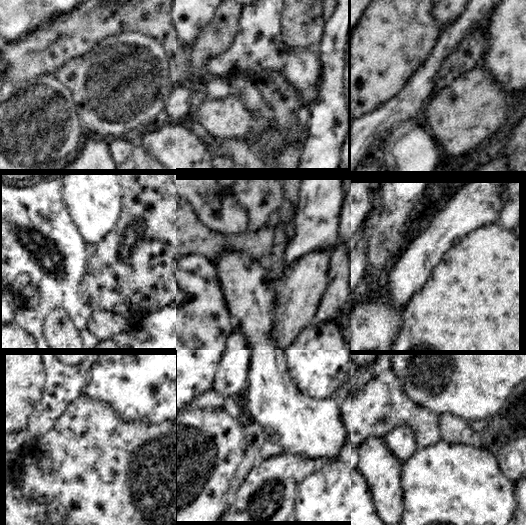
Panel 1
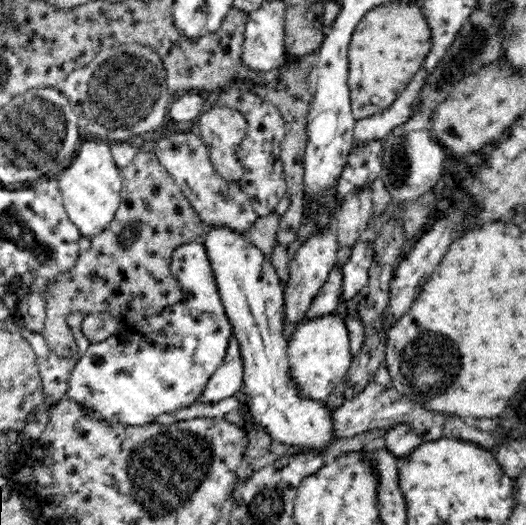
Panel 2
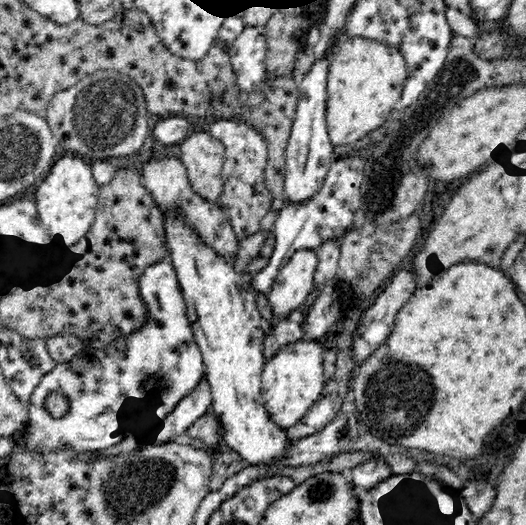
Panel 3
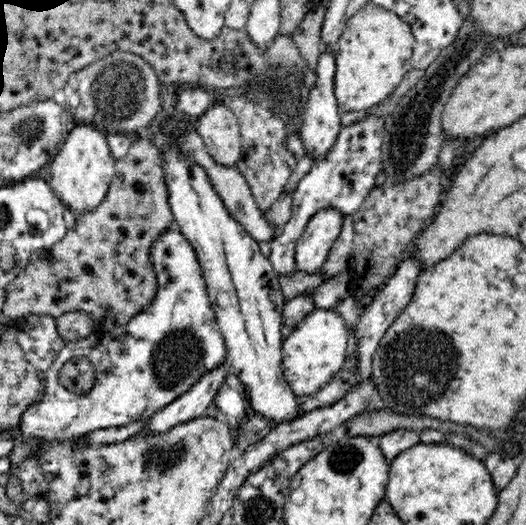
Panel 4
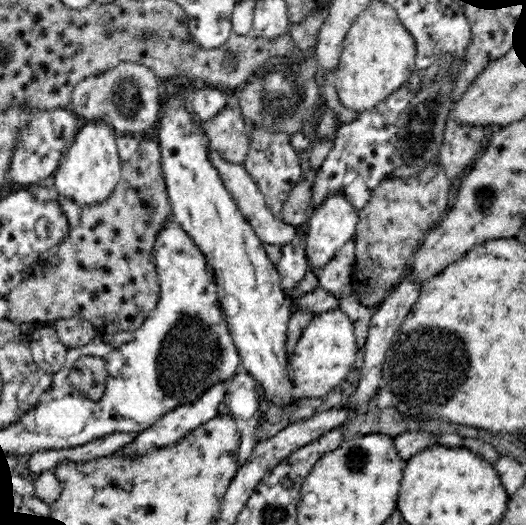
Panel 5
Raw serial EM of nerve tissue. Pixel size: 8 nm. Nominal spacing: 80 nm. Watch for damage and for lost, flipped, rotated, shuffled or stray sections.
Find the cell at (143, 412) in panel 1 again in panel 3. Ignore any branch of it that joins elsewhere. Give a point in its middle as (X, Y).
(121, 393)

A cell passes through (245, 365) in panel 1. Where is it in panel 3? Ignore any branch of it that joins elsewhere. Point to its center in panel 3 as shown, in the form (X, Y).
(175, 428)

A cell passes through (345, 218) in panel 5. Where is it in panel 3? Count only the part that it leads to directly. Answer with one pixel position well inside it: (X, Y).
(295, 281)

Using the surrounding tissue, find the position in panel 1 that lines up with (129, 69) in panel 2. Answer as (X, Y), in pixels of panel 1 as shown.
(129, 62)

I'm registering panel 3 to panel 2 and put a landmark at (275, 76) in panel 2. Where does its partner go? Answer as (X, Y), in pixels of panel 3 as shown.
(256, 103)

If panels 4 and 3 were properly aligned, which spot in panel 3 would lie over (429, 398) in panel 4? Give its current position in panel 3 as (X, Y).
(408, 431)

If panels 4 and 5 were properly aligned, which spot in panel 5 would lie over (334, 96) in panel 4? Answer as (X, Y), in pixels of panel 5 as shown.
(340, 97)

